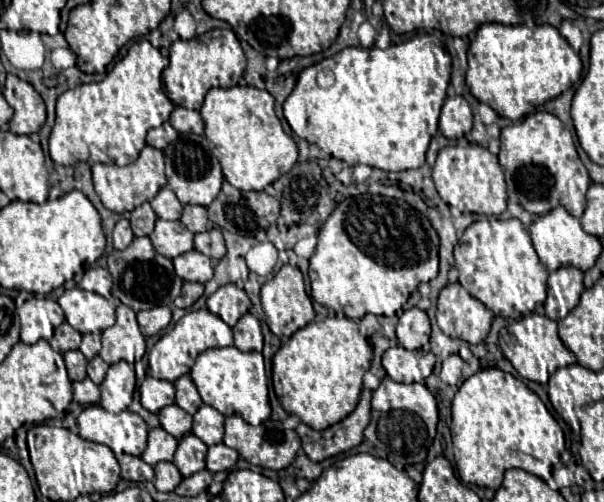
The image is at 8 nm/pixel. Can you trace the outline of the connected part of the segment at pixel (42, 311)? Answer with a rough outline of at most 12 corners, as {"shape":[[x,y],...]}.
{"shape":[[41,295],[16,311],[20,340],[51,339],[65,320],[60,305]]}

